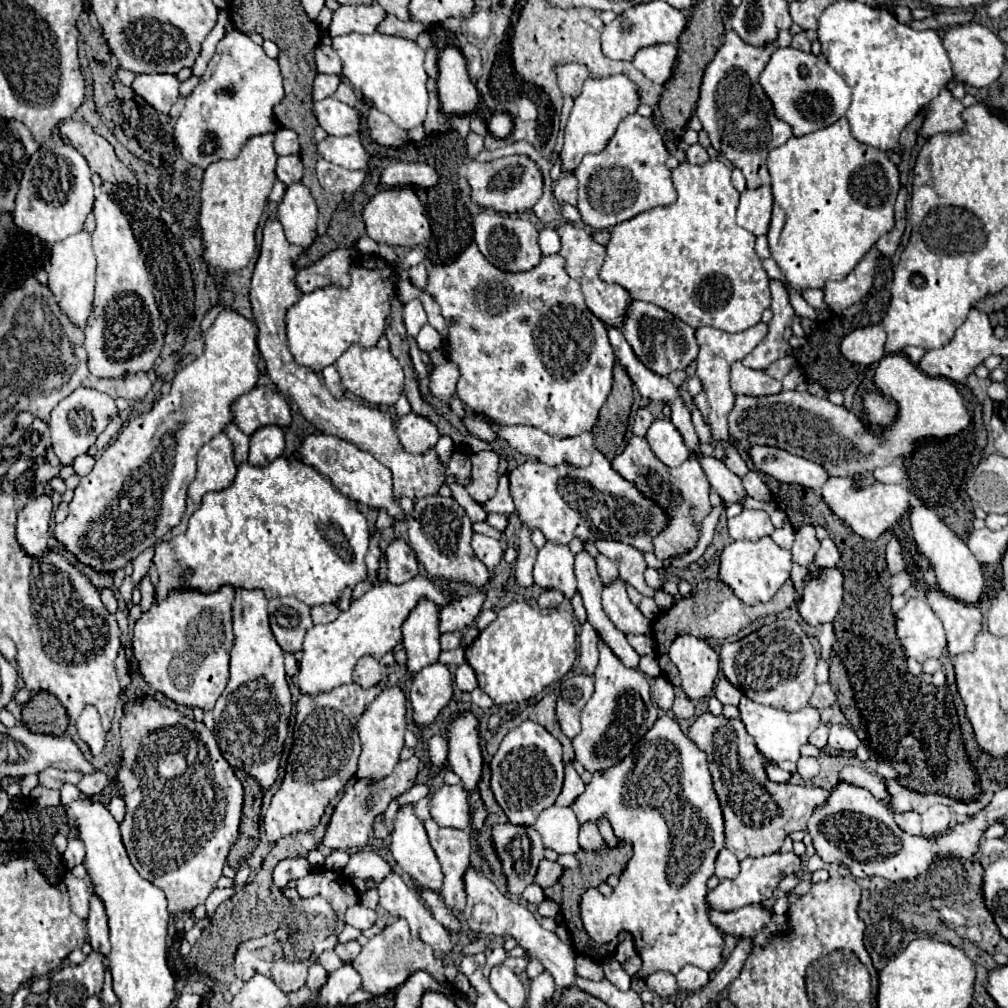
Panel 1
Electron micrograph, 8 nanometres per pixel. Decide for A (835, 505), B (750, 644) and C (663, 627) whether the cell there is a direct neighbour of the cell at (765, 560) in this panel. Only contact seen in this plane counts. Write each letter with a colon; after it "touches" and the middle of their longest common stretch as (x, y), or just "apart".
A: apart
B: apart
C: touches (748, 603)

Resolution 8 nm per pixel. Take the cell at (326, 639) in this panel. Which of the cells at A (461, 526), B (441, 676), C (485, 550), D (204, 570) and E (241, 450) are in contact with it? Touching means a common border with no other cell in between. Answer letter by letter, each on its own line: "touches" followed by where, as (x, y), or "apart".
A: touches (432, 577)
B: apart
C: apart
D: touches (346, 609)
E: apart

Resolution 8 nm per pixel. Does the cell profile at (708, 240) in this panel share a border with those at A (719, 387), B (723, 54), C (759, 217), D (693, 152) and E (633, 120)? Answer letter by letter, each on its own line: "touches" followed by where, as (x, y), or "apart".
A: touches (727, 331)
B: touches (725, 161)
C: touches (737, 222)
D: touches (696, 163)
E: touches (653, 207)

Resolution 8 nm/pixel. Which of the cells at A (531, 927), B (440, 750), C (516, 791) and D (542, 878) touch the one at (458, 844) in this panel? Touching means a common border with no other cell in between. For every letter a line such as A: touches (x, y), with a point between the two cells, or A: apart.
A: touches (465, 890)
B: apart
C: apart
D: apart

